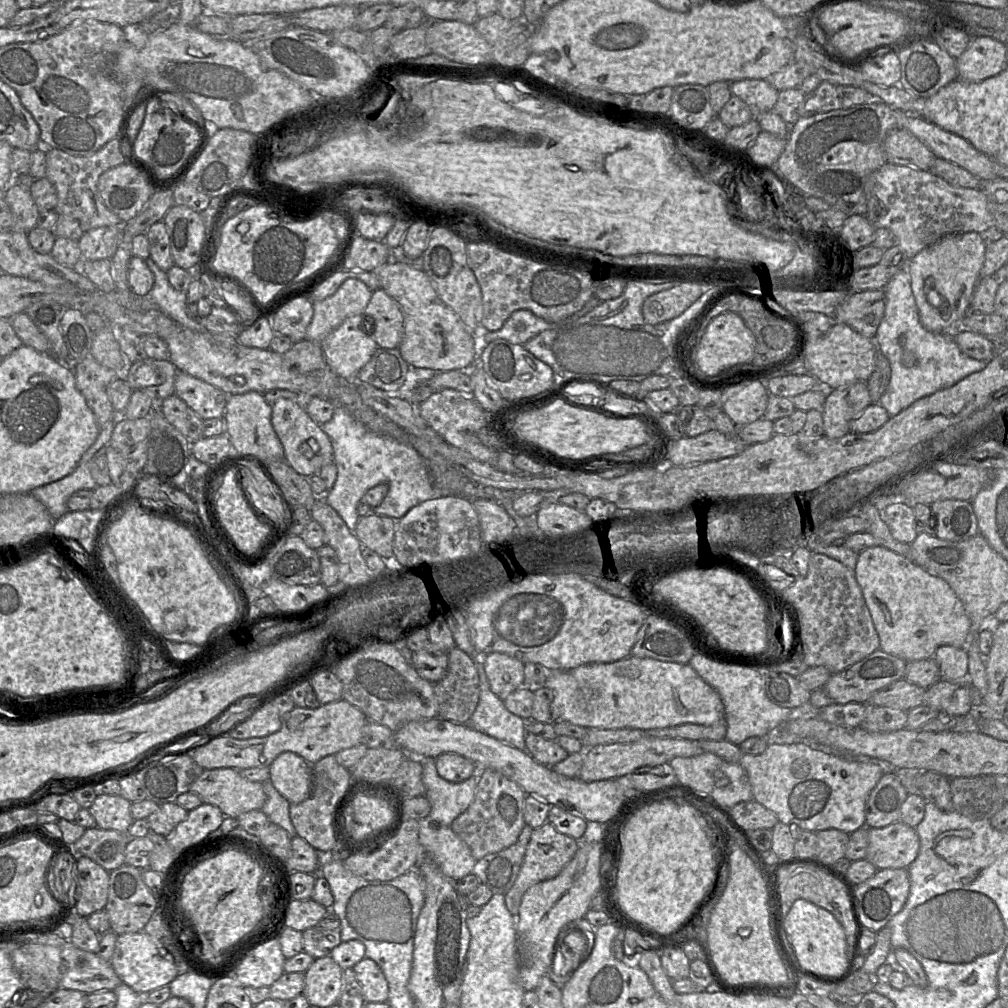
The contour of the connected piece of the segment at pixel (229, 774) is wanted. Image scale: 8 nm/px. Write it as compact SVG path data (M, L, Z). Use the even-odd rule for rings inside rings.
M234 768L204 769L190 785L203 803L218 807L226 817L260 810L266 801L263 784L250 781Z

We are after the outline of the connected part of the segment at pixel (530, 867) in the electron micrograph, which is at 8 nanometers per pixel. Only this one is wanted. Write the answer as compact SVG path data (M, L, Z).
M546 822L534 829L527 845L523 864L511 889L504 895L509 912L516 917L524 893L533 885L555 878L573 859L579 848L579 841L560 833L555 826Z

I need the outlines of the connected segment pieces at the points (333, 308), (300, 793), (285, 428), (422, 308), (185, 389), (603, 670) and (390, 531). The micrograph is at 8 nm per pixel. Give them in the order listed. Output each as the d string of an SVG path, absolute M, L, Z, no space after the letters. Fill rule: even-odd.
M346 279L333 295L313 302L314 314L306 331L306 339L320 343L346 318L363 315L372 293L361 280Z
M294 752L281 753L269 766L270 780L290 804L307 799L312 786L312 765Z
M286 398L277 399L272 405L271 423L277 437L279 438L284 451L285 461L300 475L310 477L318 474L320 469L334 462L333 447L331 440L327 434L322 430L320 424L315 422L306 412L301 402L295 402Z
M385 263L374 270L382 288L400 307L404 332L398 347L414 371L469 370L478 358L478 339L438 296L430 278L417 265Z
M181 371L175 376L175 394L203 420L223 417L229 396L219 388Z
M630 655L615 662L588 663L569 670L549 672L549 676L545 681L544 687L550 689L553 692L551 712L555 721L568 721L574 725L585 728L640 729L646 731L650 729L674 727L682 724L697 724L709 726L724 718L724 704L719 693L705 680L703 680L688 663L679 664L674 662L660 661L653 658L638 658Z
M376 514L366 515L359 518L354 533L363 546L382 558L390 558L394 555L394 536L399 520Z

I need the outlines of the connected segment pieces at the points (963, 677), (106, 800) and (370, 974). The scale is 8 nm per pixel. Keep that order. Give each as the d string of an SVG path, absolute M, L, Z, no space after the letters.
M942 645L937 648L934 657L941 678L952 683L967 682L968 654L966 648Z
M98 795L89 808L96 827L127 833L134 819L131 815L131 802L121 795Z
M364 957L353 967L365 1003L387 1002L389 985L379 965Z

